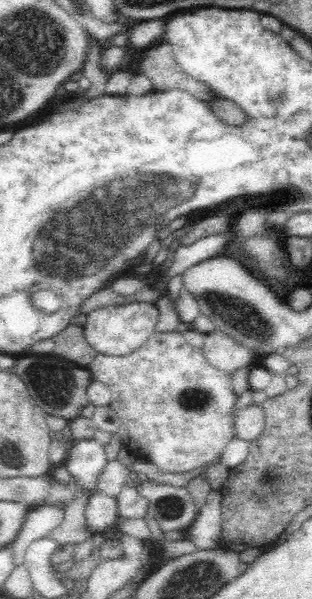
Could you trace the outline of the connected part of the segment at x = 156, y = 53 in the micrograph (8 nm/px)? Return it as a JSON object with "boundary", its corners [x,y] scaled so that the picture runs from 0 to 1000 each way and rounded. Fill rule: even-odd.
{"boundary":[[[519,68],[510,77],[468,85],[449,105],[449,119],[481,132],[494,150],[574,149],[599,152],[641,169],[667,172],[679,165],[667,140],[603,127],[564,104],[542,70]]]}

